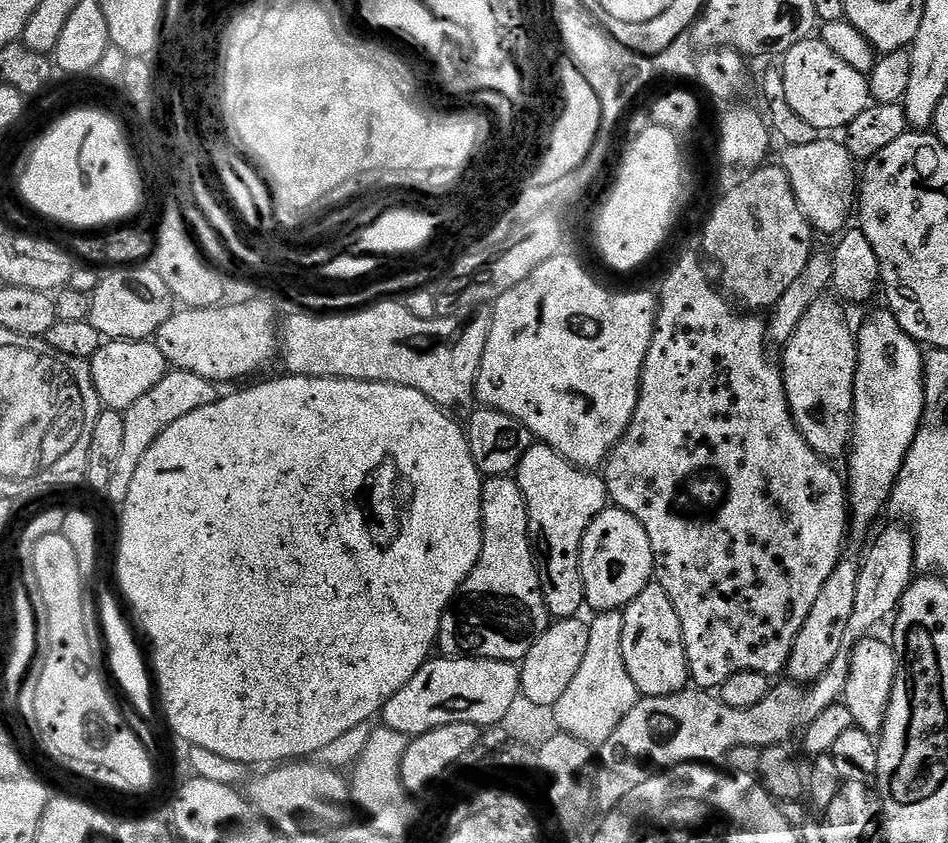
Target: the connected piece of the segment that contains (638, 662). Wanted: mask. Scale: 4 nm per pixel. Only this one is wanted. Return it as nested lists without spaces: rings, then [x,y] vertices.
[[[655,582],[647,584],[623,609],[622,658],[626,662],[626,674],[634,678],[634,686],[641,697],[673,695],[687,689],[690,684],[688,655],[684,649],[682,626],[678,622],[678,610],[670,602],[670,594]]]

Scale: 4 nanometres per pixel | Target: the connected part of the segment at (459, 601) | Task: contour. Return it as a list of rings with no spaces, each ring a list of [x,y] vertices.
[[[489,476],[484,480],[482,486],[482,526],[484,527],[484,537],[482,538],[482,554],[474,566],[474,570],[466,578],[466,582],[460,586],[460,591],[456,593],[454,603],[444,612],[444,617],[440,623],[440,634],[438,637],[438,648],[445,657],[448,658],[475,658],[477,660],[506,660],[509,662],[523,661],[524,655],[534,646],[541,634],[545,632],[550,623],[548,607],[544,601],[543,594],[540,593],[540,570],[537,557],[534,555],[534,545],[528,535],[528,507],[526,498],[518,486],[518,482],[512,476]]]

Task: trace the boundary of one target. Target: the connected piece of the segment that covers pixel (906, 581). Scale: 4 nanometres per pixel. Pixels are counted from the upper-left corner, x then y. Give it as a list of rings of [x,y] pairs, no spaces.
[[[907,523],[892,524],[862,556],[858,574],[858,595],[854,597],[854,614],[850,614],[850,626],[846,626],[845,649],[852,649],[865,636],[875,633],[884,619],[891,617],[900,607],[906,590],[917,575],[916,538]]]

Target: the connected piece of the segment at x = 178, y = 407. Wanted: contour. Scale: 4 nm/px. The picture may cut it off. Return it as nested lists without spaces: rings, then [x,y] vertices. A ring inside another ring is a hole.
[[[181,368],[169,370],[154,386],[154,390],[138,398],[134,406],[130,406],[124,411],[125,435],[122,446],[122,458],[118,458],[118,470],[114,470],[114,478],[110,478],[110,486],[106,493],[116,506],[122,506],[130,494],[130,482],[134,482],[134,470],[138,470],[138,462],[146,458],[146,450],[154,446],[158,434],[166,430],[166,426],[174,426],[178,418],[186,418],[186,414],[194,414],[194,410],[202,410],[202,406],[210,406],[218,398],[217,385],[211,380],[202,378],[202,374],[187,372]]]

